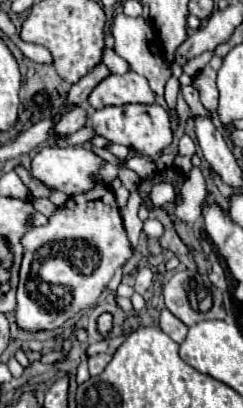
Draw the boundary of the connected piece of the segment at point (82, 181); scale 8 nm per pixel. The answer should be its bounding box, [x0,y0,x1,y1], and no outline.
[30,147,118,197]

